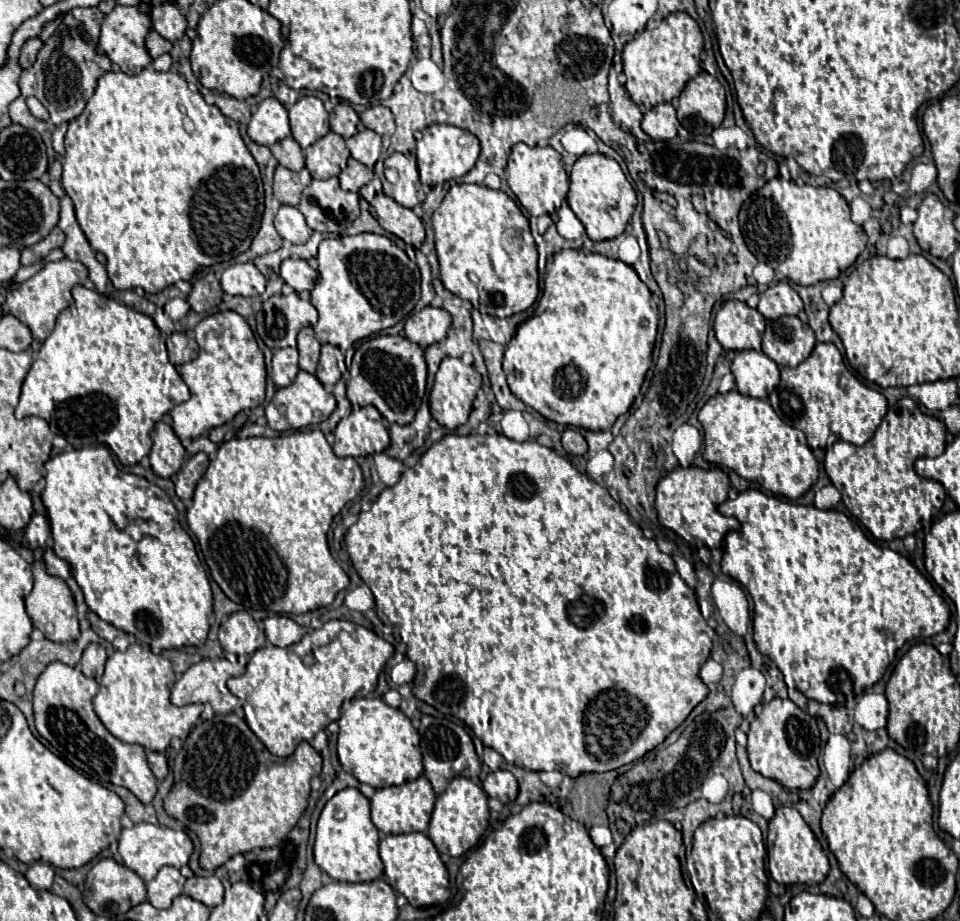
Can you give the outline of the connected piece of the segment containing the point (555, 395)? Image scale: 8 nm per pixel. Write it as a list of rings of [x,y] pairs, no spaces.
[[[560,250],[558,254],[554,254],[552,262],[546,268],[546,276],[544,276],[544,290],[540,296],[540,304],[536,304],[534,316],[530,320],[526,320],[518,332],[514,334],[514,338],[510,340],[504,352],[504,374],[508,378],[508,386],[512,390],[512,394],[516,398],[520,398],[526,406],[534,408],[536,412],[540,412],[544,418],[558,422],[558,424],[566,424],[566,426],[574,426],[574,428],[586,428],[590,432],[602,432],[614,426],[614,422],[618,420],[620,414],[628,412],[636,394],[640,392],[640,386],[644,382],[644,376],[650,368],[652,362],[652,352],[656,342],[656,328],[658,328],[658,308],[656,302],[652,300],[652,292],[648,290],[648,286],[638,278],[636,270],[628,264],[624,264],[622,260],[612,260],[606,258],[602,254],[596,252],[582,252],[582,250]]]

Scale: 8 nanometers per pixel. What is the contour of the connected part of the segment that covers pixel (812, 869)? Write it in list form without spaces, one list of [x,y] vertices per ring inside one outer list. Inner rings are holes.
[[[780,806],[774,814],[774,818],[768,822],[768,838],[766,838],[766,852],[768,852],[768,870],[770,876],[778,884],[806,884],[806,886],[818,886],[828,876],[830,864],[828,858],[820,846],[820,842],[814,838],[812,830],[804,822],[804,818],[798,814],[796,808]]]

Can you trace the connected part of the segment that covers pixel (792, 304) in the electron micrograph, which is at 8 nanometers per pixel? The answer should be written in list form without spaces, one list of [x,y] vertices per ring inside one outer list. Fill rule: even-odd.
[[[778,282],[760,294],[758,312],[766,320],[776,320],[780,316],[796,316],[802,310],[802,300],[788,282]]]

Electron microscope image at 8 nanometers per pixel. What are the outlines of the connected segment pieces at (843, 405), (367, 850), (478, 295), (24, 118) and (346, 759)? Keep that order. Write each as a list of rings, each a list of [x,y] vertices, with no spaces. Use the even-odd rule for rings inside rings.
[[[816,344],[812,354],[796,368],[784,368],[782,380],[768,396],[776,414],[792,428],[806,434],[808,446],[828,448],[834,442],[850,442],[854,446],[866,444],[888,412],[886,398],[864,386],[844,364],[834,344]]]
[[[344,788],[330,798],[318,818],[314,860],[332,880],[372,882],[382,878],[384,864],[378,856],[378,830],[370,820],[370,802],[358,788]]]
[[[454,184],[432,215],[435,250],[442,284],[462,300],[470,300],[480,312],[496,318],[508,318],[524,312],[538,298],[538,252],[531,234],[528,218],[518,204],[502,190],[490,190],[478,184]]]
[[[78,6],[76,10],[70,10],[66,14],[64,22],[56,28],[56,32],[46,40],[44,48],[38,52],[34,66],[22,72],[22,76],[20,76],[22,96],[10,104],[12,122],[36,130],[44,138],[44,144],[48,146],[48,156],[54,160],[60,160],[60,156],[52,148],[54,128],[62,122],[76,118],[84,110],[88,98],[94,94],[98,78],[112,70],[112,62],[106,56],[96,52],[102,18],[104,18],[104,14],[98,8],[80,8]],[[26,96],[36,96],[42,102],[42,106],[48,110],[50,118],[48,120],[34,118],[26,106]]]
[[[354,698],[344,710],[338,720],[340,732],[338,732],[338,760],[344,770],[354,774],[360,782],[370,784],[372,788],[386,788],[404,784],[408,780],[414,780],[422,774],[422,752],[420,752],[420,738],[416,728],[410,724],[410,720],[396,708],[390,708],[384,704],[382,698]]]

